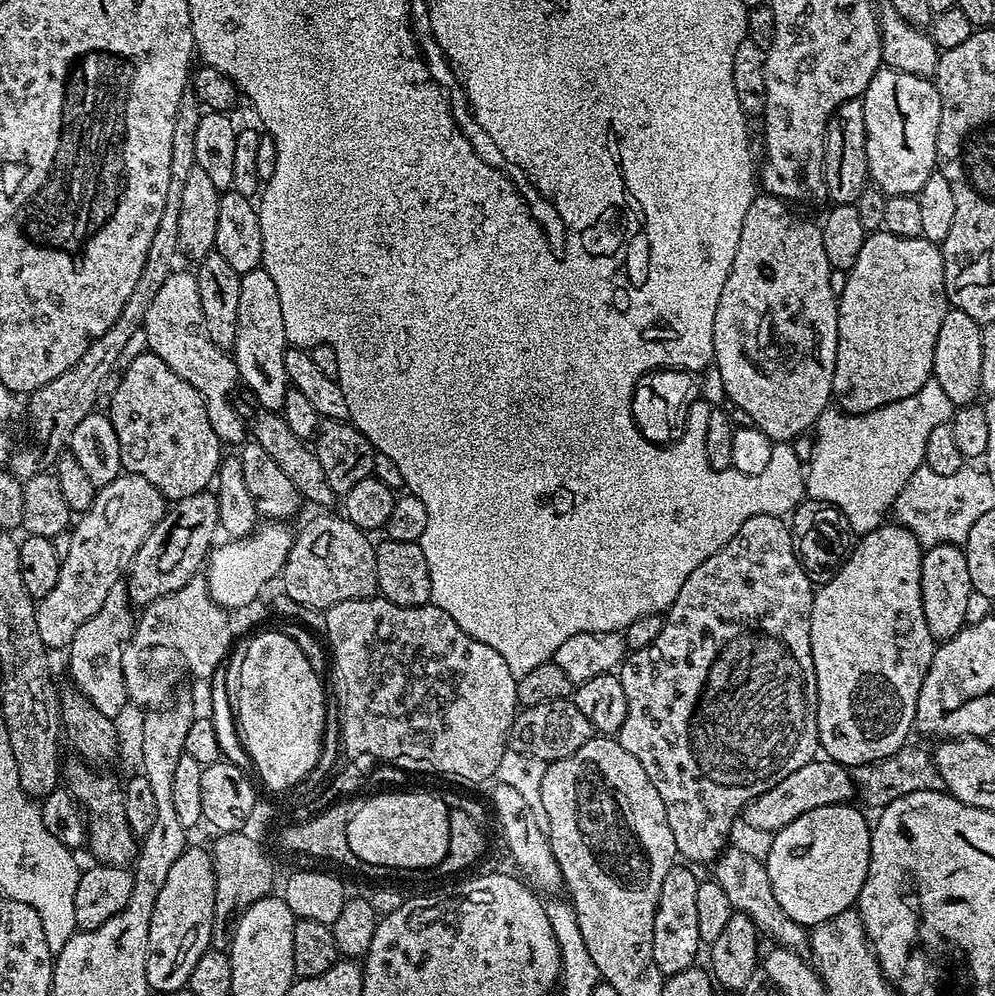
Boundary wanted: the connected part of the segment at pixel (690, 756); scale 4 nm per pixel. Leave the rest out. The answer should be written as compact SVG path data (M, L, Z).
M751 516L742 522L742 526L736 528L734 538L730 538L730 542L726 542L726 546L722 546L718 554L710 554L710 558L706 558L706 562L702 562L702 566L698 566L698 570L694 570L690 578L686 578L682 590L678 590L678 598L674 598L664 616L664 625L658 633L658 638L654 638L654 642L650 642L650 646L645 646L643 650L628 652L624 663L618 669L622 690L626 690L626 722L622 722L622 730L618 734L619 742L623 748L630 750L630 754L638 758L638 762L642 762L642 770L646 770L646 774L650 774L650 782L658 786L666 806L670 831L674 834L676 851L685 861L693 860L688 861L693 865L711 865L716 861L725 848L729 847L728 835L731 834L736 820L738 824L747 804L754 798L766 794L770 786L778 786L782 778L794 774L794 770L806 766L806 762L817 759L820 739L816 721L814 654L810 642L813 595L814 580L800 565L796 543L792 540L791 527L778 516Z

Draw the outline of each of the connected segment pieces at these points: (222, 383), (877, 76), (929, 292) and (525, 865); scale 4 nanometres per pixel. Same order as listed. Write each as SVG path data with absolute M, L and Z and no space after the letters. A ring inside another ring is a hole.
M174 270L168 275L158 294L154 294L154 302L150 302L150 310L146 310L142 327L146 332L147 351L162 358L162 362L166 362L166 366L170 366L178 378L190 382L190 386L198 390L206 406L210 426L214 426L214 434L218 434L221 445L243 445L246 440L246 420L232 405L232 391L238 388L238 364L233 357L232 360L228 357L231 355L225 349L214 346L206 334L195 271Z
M882 66L870 78L870 86L866 86L864 95L864 117L866 118L866 158L868 159L868 175L875 187L882 189L888 196L914 196L926 186L926 178L937 171L936 139L938 138L938 122L942 114L940 95L931 79L895 72L893 68Z
M883 230L865 235L858 262L854 262L848 272L846 290L838 297L838 307L838 354L832 395L845 412L878 410L890 402L918 394L925 382L933 379L934 342L938 342L942 318L946 318L950 307L944 281L944 259L937 245L923 236L898 238Z
M497 783L495 787L492 792L492 804L496 807L496 820L504 831L504 844L508 847L513 862L520 867L519 875L524 877L533 889L541 893L556 894L556 891L561 891L564 888L564 878L554 858L554 850L548 841L546 829L538 826L530 805L522 799L522 794L518 794L518 790L514 790L514 786Z

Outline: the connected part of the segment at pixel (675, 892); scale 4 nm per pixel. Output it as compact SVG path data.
M677 862L672 865L670 874L662 881L662 894L658 898L658 906L654 914L654 963L666 978L678 974L682 970L693 967L697 963L696 955L702 949L702 941L698 934L698 886L700 880L691 872L691 867Z

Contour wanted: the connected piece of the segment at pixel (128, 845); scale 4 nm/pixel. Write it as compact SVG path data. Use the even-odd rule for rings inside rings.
M83 762L76 764L65 763L62 768L62 780L73 798L80 803L84 809L84 814L88 822L88 842L87 851L92 851L96 855L95 859L101 864L118 864L128 866L136 859L138 851L138 838L130 830L130 822L126 822L126 810L122 807L122 798L124 790L121 781L115 780L112 776L100 776L99 771L93 770L89 765Z

